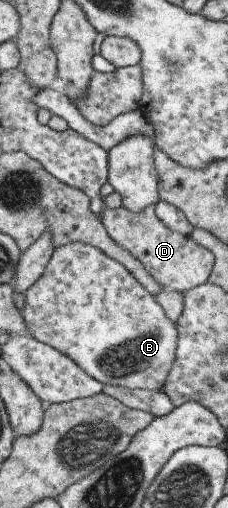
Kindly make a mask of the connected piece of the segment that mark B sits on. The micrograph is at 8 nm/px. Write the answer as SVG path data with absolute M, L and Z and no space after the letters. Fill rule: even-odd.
M78 242L54 248L44 271L23 295L20 312L27 334L69 357L98 383L150 391L162 387L174 361L177 329L153 295L98 248Z

